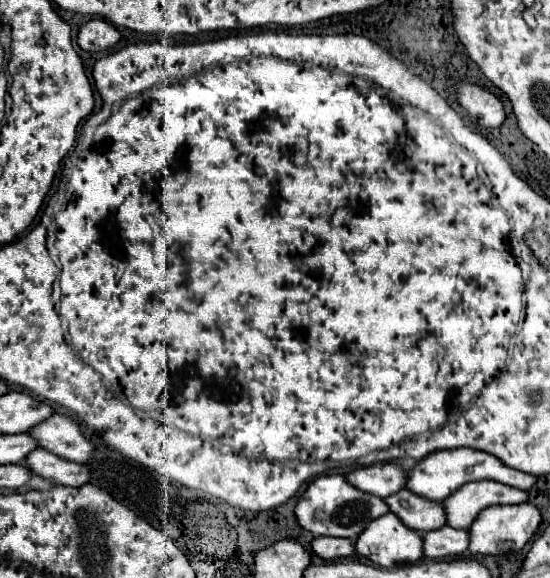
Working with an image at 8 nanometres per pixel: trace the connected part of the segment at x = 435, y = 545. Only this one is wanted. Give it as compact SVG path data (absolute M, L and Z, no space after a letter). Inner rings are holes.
M442 526L438 530L424 532L424 556L426 558L462 554L468 550L468 544L470 544L468 530L456 530L456 528Z

